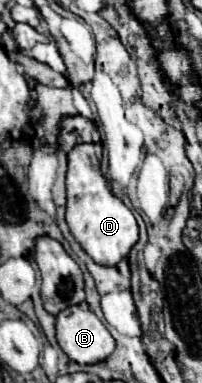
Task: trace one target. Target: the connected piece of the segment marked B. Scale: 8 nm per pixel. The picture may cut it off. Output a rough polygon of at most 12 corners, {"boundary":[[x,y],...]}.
{"boundary":[[87,306],[57,316],[57,342],[77,364],[99,364],[115,340]]}

